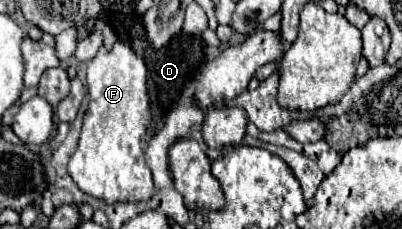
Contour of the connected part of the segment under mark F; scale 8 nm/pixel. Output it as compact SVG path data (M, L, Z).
M117 42L111 52L101 48L89 62L87 88L91 102L83 118L79 146L69 160L69 176L85 194L105 204L149 200L153 180L145 162L145 148L151 110L145 62L125 42Z

